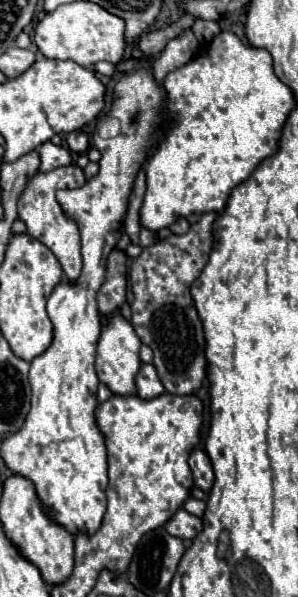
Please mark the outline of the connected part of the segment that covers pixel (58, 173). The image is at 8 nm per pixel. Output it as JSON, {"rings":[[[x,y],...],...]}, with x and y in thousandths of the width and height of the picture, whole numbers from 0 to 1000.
{"rings":[[[255,275],[242,278],[208,278],[188,281],[174,288],[134,288],[121,291],[101,308],[81,315],[67,335],[60,335],[60,362],[87,372],[94,379],[94,392],[121,402],[134,402],[148,412],[161,412],[181,429],[195,432],[195,439],[208,442],[215,462],[228,469],[255,469],[268,462],[275,452],[275,429],[268,429],[268,389],[262,379],[248,375],[248,369],[235,369],[195,335],[188,335],[188,322],[215,318],[215,315],[268,315],[289,305],[289,295],[275,288],[275,281],[262,281]]]}

